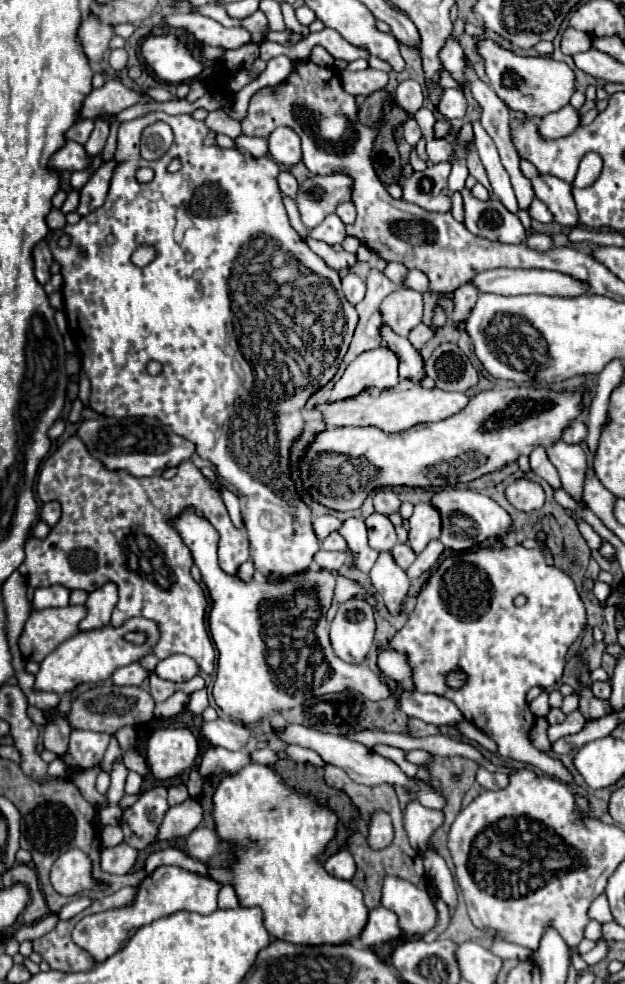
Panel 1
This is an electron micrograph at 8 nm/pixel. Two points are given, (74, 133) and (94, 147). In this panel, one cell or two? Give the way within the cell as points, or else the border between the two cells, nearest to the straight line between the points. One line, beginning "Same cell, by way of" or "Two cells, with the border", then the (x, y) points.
Two cells, with the border (83, 145), (85, 145), (85, 142), (87, 142), (87, 140), (89, 139), (91, 132), (93, 132), (96, 119)

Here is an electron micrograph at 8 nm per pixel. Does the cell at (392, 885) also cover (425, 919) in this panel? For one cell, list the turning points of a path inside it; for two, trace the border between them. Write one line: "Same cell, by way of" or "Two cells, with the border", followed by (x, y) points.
Same cell, by way of (415, 916), (423, 924)

